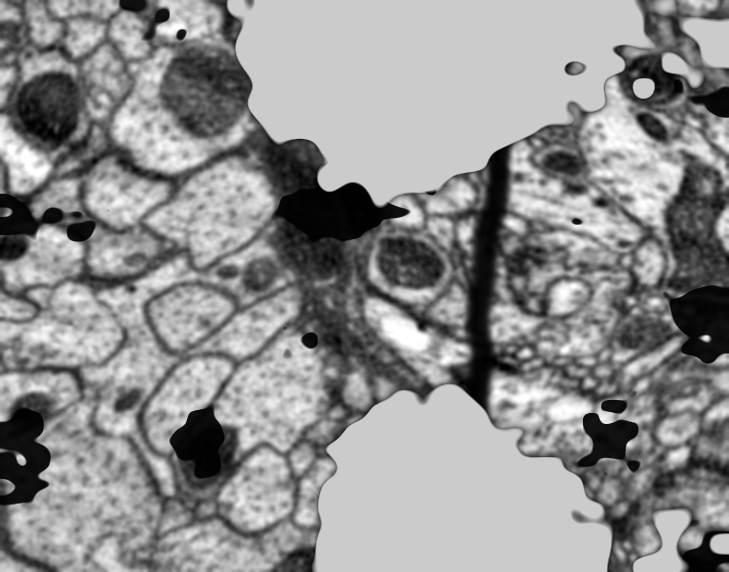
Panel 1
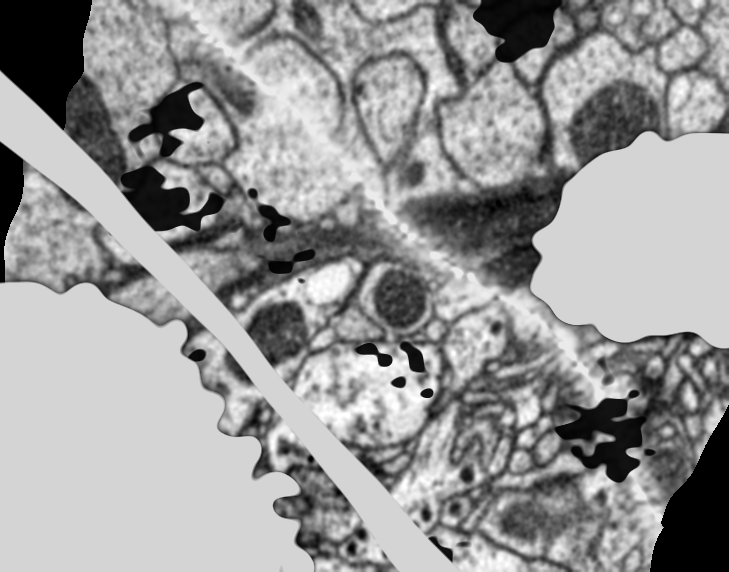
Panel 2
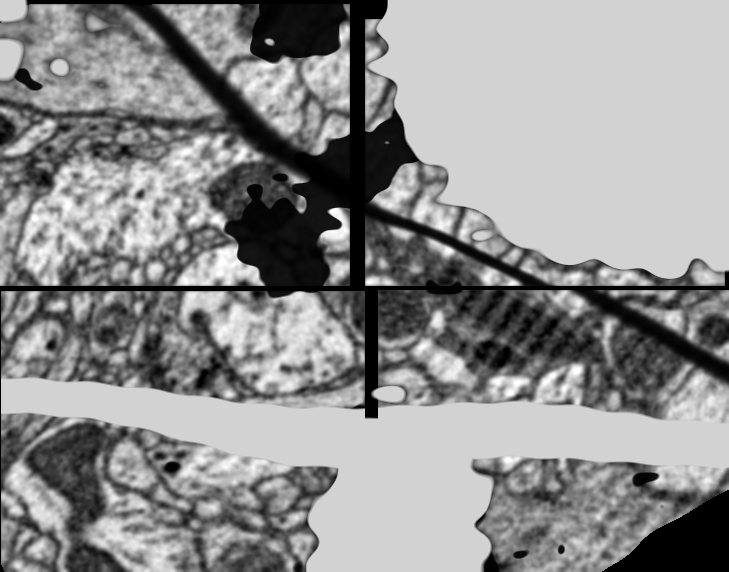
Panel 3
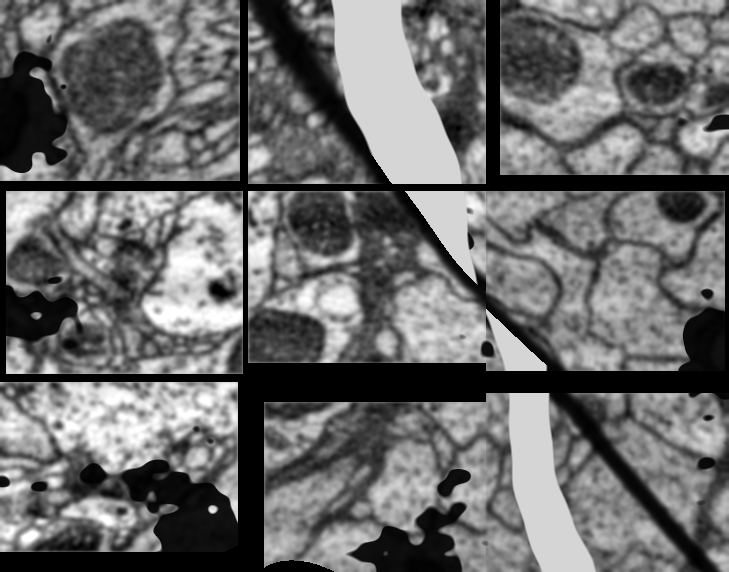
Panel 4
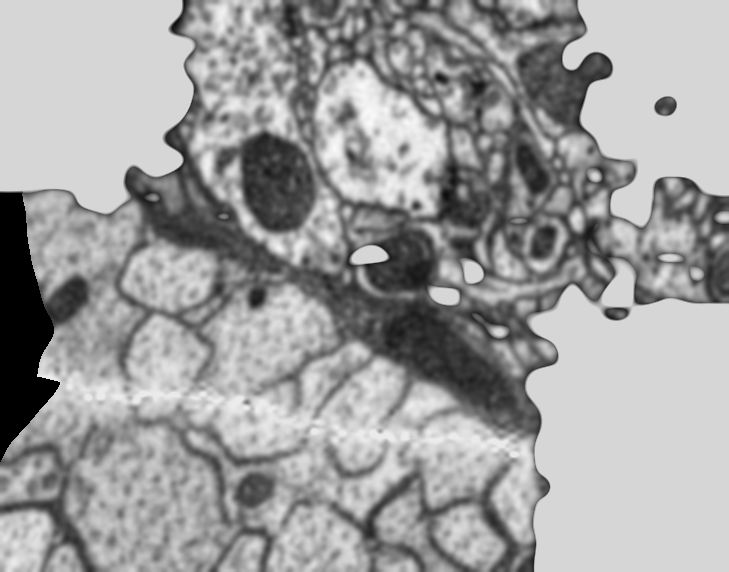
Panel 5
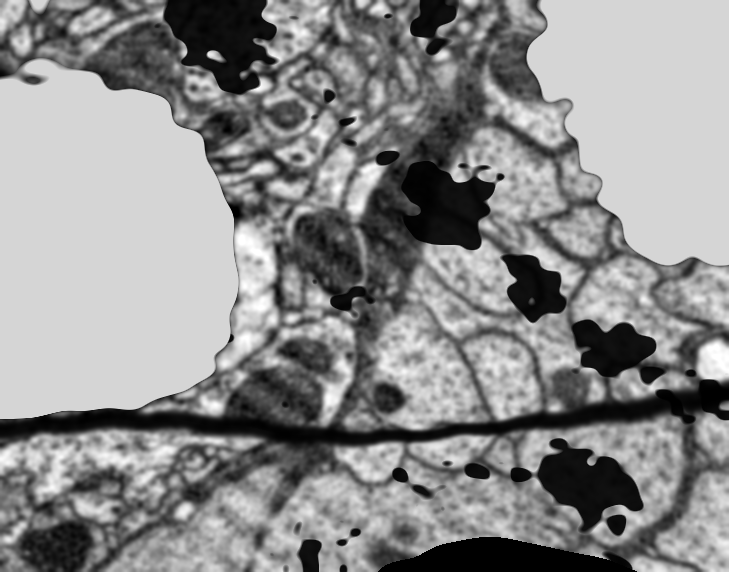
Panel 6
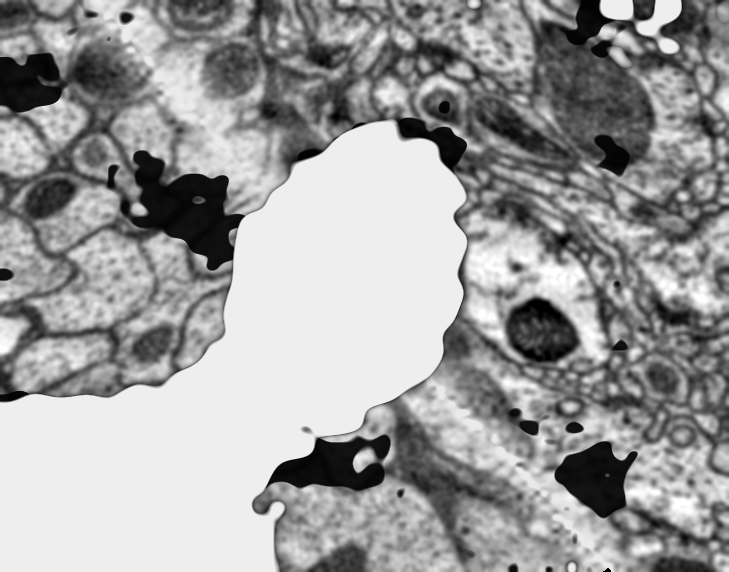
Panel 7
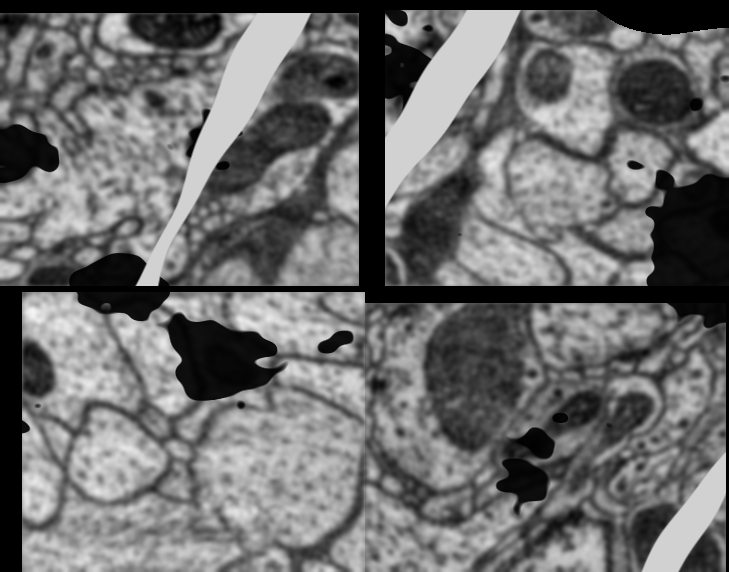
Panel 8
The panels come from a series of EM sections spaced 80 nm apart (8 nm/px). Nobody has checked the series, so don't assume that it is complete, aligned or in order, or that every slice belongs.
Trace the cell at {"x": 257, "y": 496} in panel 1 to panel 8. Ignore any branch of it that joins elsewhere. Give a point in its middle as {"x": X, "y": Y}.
{"x": 112, "y": 459}

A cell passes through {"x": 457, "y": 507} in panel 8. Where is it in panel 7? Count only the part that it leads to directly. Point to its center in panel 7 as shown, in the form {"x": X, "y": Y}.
{"x": 629, "y": 206}

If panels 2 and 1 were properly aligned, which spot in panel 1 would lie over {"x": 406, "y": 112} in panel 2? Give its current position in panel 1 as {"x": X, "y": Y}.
{"x": 210, "y": 287}

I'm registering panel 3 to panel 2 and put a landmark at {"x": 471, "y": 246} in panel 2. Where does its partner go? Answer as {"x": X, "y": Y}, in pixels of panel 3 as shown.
{"x": 495, "y": 315}

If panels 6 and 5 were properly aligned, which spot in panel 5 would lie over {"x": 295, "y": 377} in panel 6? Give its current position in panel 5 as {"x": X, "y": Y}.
{"x": 297, "y": 203}

